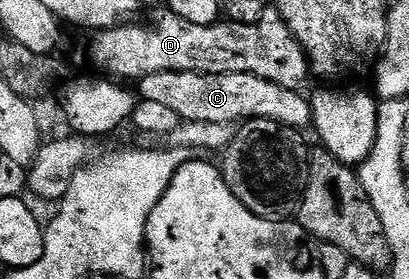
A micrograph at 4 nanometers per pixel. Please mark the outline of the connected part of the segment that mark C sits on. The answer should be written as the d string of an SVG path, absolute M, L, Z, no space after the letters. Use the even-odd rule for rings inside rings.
M152 72L141 77L142 100L148 102L161 102L169 106L179 121L182 122L220 122L221 124L237 125L248 120L275 120L289 128L306 130L311 127L314 112L310 108L310 100L302 97L301 91L284 86L276 86L276 82L268 82L252 74L239 72L225 72L224 74L208 74L207 72Z

